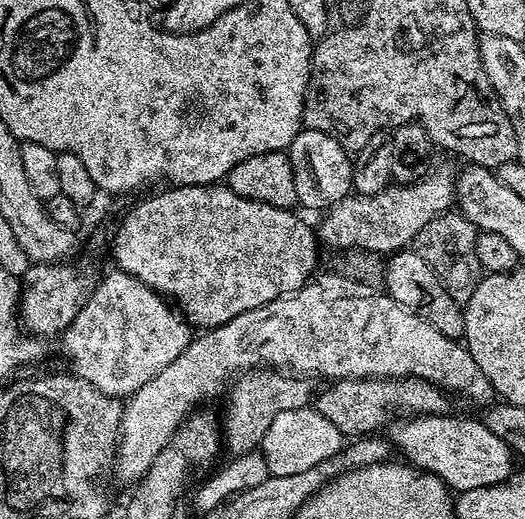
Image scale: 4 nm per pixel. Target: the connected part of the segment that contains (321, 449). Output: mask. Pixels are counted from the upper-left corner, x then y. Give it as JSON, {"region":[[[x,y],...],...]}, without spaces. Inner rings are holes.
{"region":[[[313,406],[297,410],[282,411],[273,418],[269,430],[261,443],[261,451],[267,471],[273,476],[288,476],[289,474],[305,474],[305,470],[313,470],[313,466],[321,466],[329,458],[336,456],[345,447],[345,437],[325,414],[321,414]]]}

